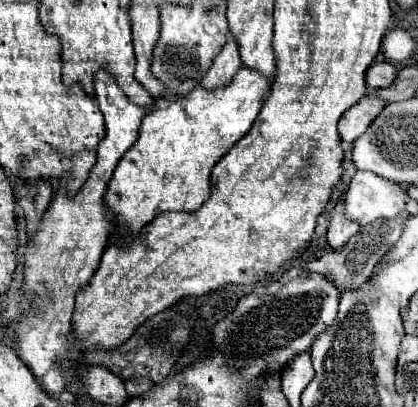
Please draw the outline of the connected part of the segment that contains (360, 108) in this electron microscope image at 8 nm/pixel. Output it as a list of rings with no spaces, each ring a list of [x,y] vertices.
[[[362,97],[362,101],[358,101],[358,105],[352,105],[352,109],[348,109],[340,117],[340,121],[338,121],[340,139],[344,143],[356,141],[382,109],[384,109],[384,101],[380,101],[376,97]]]

